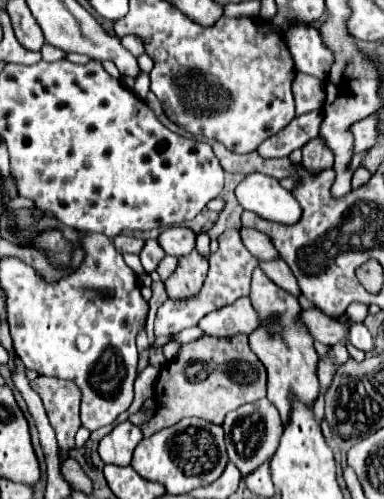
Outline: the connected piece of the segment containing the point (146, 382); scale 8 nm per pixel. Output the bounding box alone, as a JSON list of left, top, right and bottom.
[118,366,158,422]

